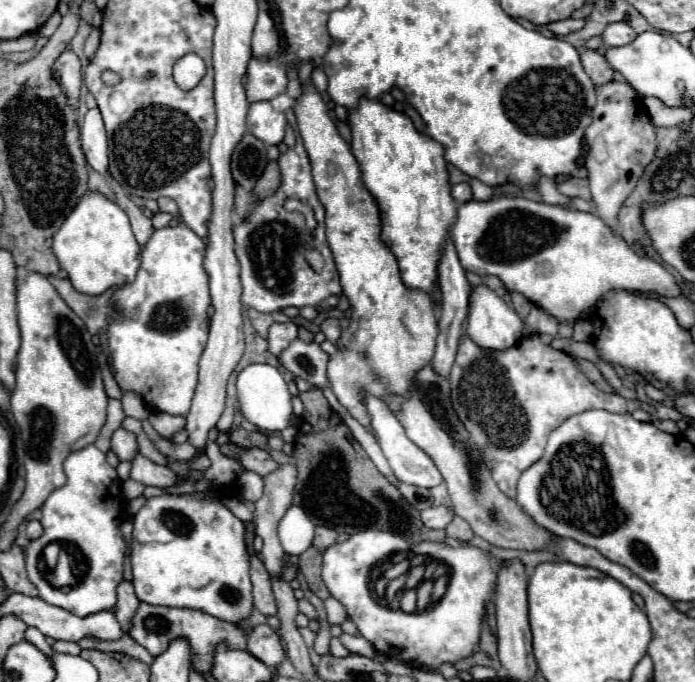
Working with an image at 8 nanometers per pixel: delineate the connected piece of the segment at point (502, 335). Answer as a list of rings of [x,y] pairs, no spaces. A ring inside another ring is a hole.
[[[479,284],[471,290],[469,316],[467,316],[467,336],[475,344],[479,344],[481,348],[489,348],[489,350],[505,350],[505,348],[519,342],[521,330],[523,330],[523,320],[491,288],[487,288],[485,284]]]

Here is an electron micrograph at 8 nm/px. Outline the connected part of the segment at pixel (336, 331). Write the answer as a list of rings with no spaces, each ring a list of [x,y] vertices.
[[[327,318],[323,320],[321,324],[321,332],[327,336],[327,340],[331,340],[333,344],[339,340],[341,336],[341,326],[339,326],[339,320],[337,318]]]

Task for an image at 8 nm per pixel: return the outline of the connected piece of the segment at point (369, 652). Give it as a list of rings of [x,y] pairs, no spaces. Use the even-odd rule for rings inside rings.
[[[341,634],[341,642],[347,650],[355,652],[355,654],[361,654],[361,656],[367,656],[367,658],[373,658],[377,654],[377,650],[373,648],[373,644],[361,636],[351,636],[351,634]]]

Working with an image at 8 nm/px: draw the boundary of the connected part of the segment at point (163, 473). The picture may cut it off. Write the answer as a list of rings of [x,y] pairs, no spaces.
[[[137,454],[133,458],[133,468],[131,468],[131,480],[137,480],[145,486],[159,486],[159,488],[169,488],[179,484],[179,476],[167,468],[167,466],[159,466],[153,464],[151,460],[147,460],[145,456]]]

